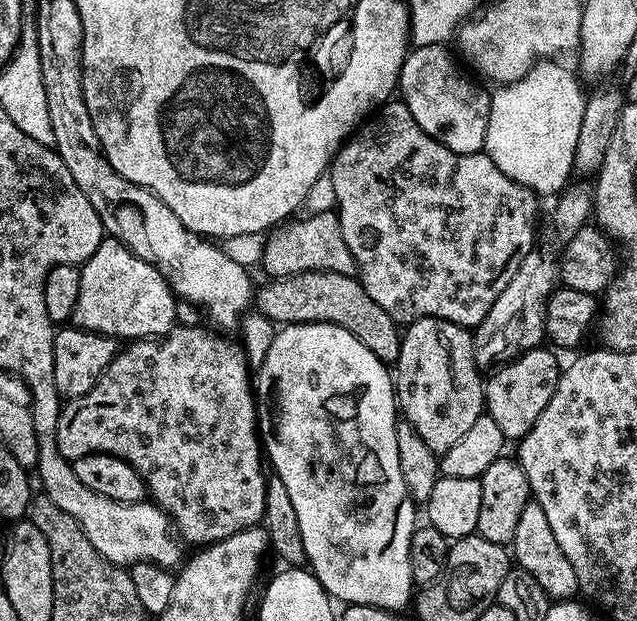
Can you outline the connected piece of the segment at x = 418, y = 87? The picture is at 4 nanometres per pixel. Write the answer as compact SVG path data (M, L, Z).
M421 45L412 48L403 66L399 68L398 92L409 107L413 119L437 143L449 147L454 153L477 153L484 148L487 139L487 124L491 110L491 93L474 85L449 57L443 57L443 45Z

